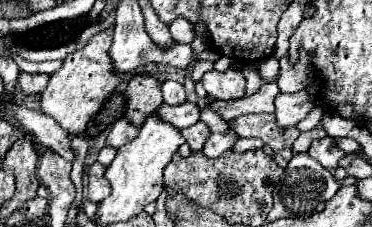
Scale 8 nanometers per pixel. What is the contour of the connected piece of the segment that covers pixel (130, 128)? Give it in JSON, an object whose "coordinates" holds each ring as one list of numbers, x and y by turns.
{"coordinates":[[123,117,117,119,107,135,107,145,109,147,121,147,125,143,129,143,133,137,137,135,137,127,135,125,129,125,129,121,125,121]]}

